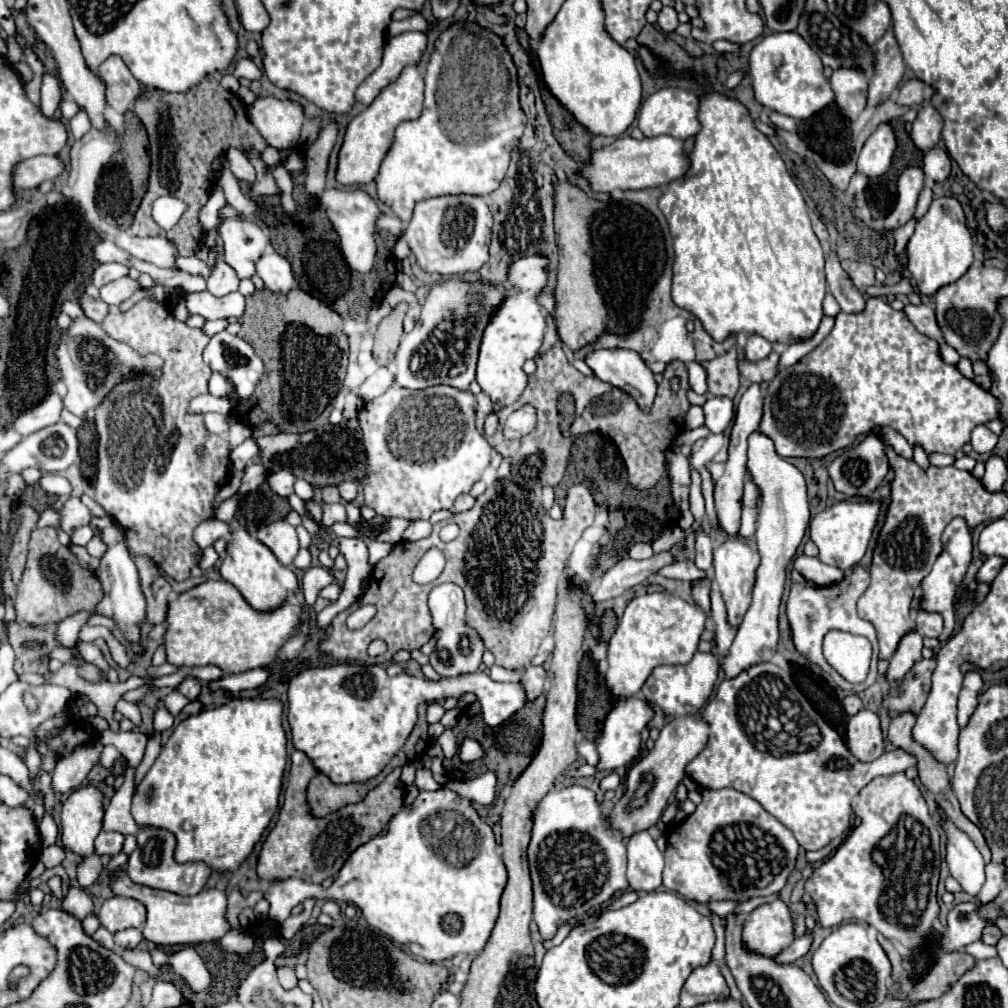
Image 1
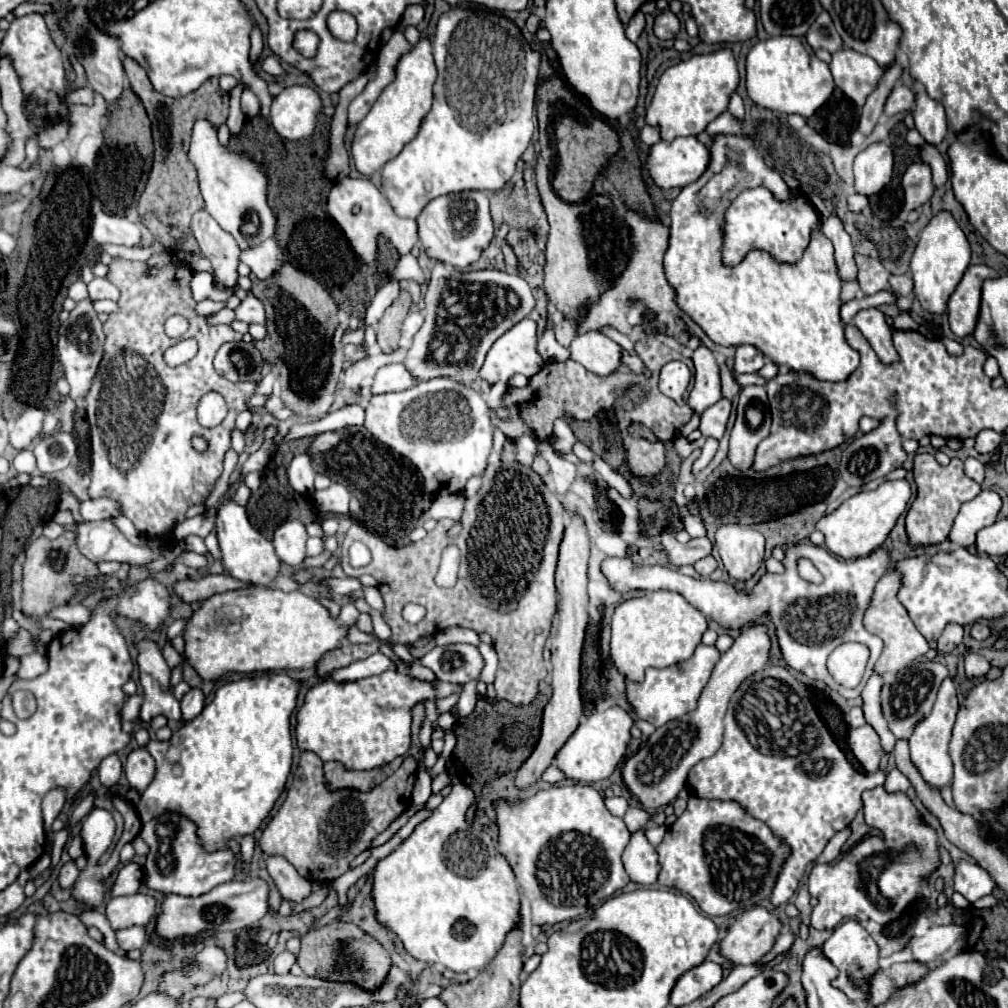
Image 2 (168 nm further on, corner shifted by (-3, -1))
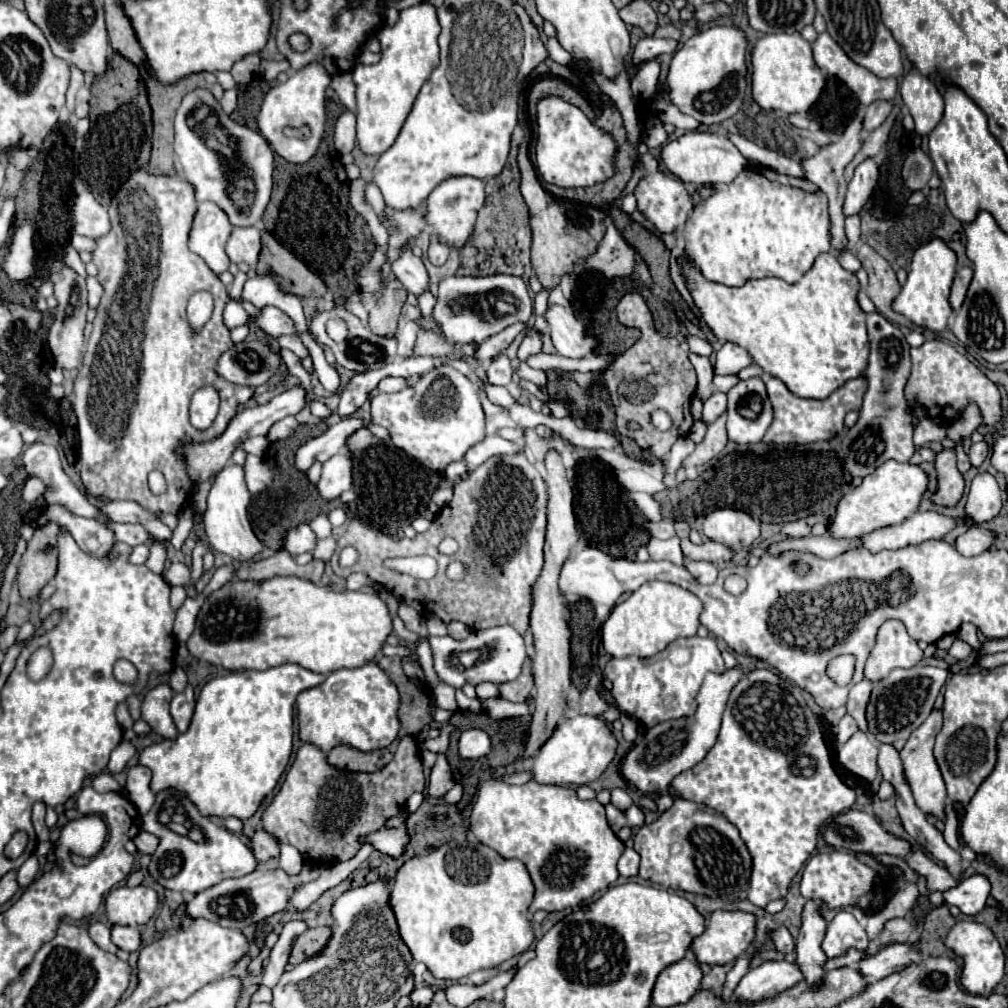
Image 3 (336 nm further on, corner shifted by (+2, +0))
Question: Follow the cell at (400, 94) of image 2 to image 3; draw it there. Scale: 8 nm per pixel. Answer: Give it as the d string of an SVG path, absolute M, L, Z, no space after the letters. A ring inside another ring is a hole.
M422 2L418 6L400 10L394 26L380 28L378 64L354 64L350 74L356 84L356 132L362 152L382 154L394 144L422 84L430 76L432 68L438 64L438 34L440 24L436 16L436 6L430 2Z

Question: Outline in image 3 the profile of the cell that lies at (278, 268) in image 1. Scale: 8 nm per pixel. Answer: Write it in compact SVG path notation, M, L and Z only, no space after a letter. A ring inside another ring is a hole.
M232 228L232 234L226 242L226 254L230 262L246 262L254 268L260 254L260 228Z

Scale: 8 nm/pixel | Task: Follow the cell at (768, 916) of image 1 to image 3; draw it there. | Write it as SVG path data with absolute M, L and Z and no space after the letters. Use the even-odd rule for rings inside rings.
M716 910L708 918L702 936L690 944L690 952L700 964L734 962L754 940L754 922L752 914L740 910Z

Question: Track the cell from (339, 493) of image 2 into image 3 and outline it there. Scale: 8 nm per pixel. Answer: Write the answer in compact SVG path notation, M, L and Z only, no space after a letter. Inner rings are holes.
M344 450L338 456L332 456L322 466L322 478L318 482L318 492L322 498L332 500L338 498L342 492L352 488L352 466L350 454Z

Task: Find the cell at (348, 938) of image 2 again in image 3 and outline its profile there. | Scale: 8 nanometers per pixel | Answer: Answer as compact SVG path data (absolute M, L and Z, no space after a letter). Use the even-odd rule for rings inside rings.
M326 926L308 928L302 936L298 936L298 940L296 940L294 948L292 948L292 954L290 954L288 964L296 966L296 964L300 964L302 960L310 958L312 954L320 952L320 950L326 946L326 942L328 942L330 934L332 934L332 930L330 930L330 928L326 928Z

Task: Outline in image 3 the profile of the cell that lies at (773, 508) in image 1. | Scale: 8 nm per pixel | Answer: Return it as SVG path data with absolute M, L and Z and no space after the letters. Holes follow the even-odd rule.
M740 668L726 670L724 674L712 674L712 672L706 674L704 684L696 696L696 700L698 700L696 714L680 718L680 720L662 722L662 724L650 728L644 738L638 738L634 742L632 750L628 752L628 756L624 758L624 766L622 766L624 778L632 786L636 786L642 794L656 796L656 794L662 794L664 790L668 790L670 782L680 772L696 766L716 742L716 736L720 730L720 718L726 708L726 700L730 696L730 690L740 680L740 676L742 676Z

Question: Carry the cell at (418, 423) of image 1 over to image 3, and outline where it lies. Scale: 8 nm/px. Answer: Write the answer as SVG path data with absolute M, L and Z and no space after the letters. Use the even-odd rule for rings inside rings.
M450 364L434 366L430 372L422 374L414 384L406 386L404 390L396 394L380 392L378 396L374 396L372 398L372 422L378 426L384 426L390 432L394 446L402 448L406 454L420 460L426 468L432 468L438 472L442 472L446 464L454 460L462 460L470 446L484 440L484 412L478 400L478 390L462 372L458 372Z

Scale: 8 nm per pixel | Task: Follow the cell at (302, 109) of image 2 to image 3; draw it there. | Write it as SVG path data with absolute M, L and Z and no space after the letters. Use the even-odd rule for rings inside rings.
M314 60L310 64L306 64L304 68L296 70L284 84L276 84L274 88L270 88L270 92L266 94L260 114L258 114L258 128L262 132L262 136L270 142L272 150L282 156L288 162L294 164L302 164L308 162L318 146L320 140L324 136L324 124L326 124L326 110L324 110L324 102L326 102L326 88L330 86L332 76L326 72L322 60ZM308 124L312 134L310 138L286 138L284 136L284 128L286 126L304 126Z

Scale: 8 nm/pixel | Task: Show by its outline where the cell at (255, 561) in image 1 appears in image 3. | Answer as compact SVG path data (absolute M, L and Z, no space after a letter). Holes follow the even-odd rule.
M230 464L224 466L216 476L214 484L208 494L208 506L204 510L204 532L208 544L234 558L236 562L250 562L264 546L262 542L254 536L252 526L248 522L248 502L250 502L250 492L244 482L244 466Z

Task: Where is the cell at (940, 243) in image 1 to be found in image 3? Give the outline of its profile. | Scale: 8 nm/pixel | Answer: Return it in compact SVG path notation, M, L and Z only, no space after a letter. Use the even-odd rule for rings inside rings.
M932 240L926 246L918 248L912 258L912 270L908 274L908 280L902 286L900 294L894 298L892 304L894 312L906 316L920 328L926 328L930 332L942 332L948 326L948 318L952 314L948 296L954 278L954 268L956 268L956 254L942 240Z

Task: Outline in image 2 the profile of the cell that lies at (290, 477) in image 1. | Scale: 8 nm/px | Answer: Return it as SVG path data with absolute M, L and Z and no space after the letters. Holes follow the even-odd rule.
M297 455L289 469L287 469L287 477L289 477L289 485L297 491L297 493L309 493L313 495L313 479L315 479L315 471L309 463L309 455Z

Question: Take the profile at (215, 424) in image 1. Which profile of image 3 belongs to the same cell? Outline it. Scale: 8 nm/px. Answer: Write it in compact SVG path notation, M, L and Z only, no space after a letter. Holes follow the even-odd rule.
M248 454L244 468L246 468L246 484L252 494L266 490L274 480L274 470L254 454Z

